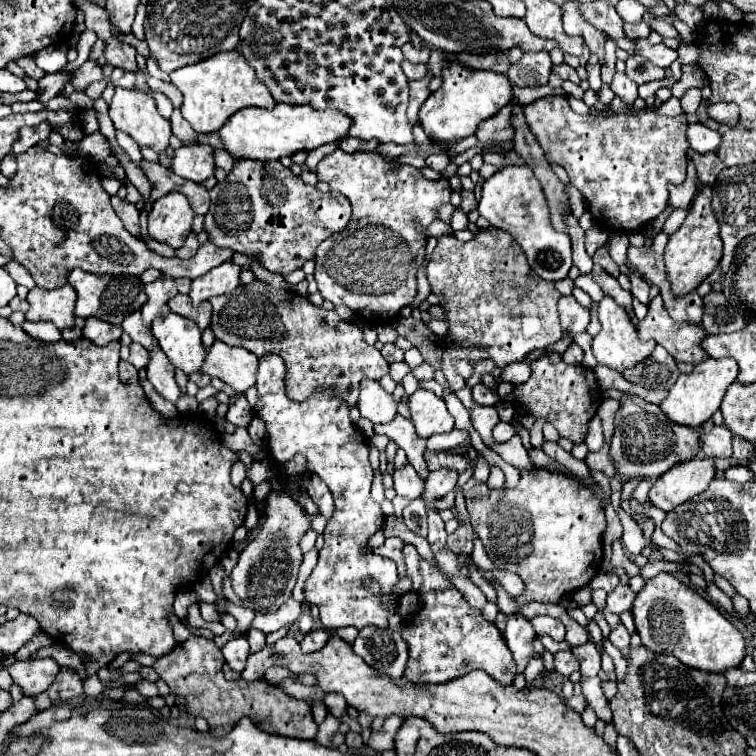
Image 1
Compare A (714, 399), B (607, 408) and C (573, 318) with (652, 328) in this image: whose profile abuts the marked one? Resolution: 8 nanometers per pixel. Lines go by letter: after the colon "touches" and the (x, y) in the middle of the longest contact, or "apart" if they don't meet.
A: touches (702, 361)
B: apart
C: apart

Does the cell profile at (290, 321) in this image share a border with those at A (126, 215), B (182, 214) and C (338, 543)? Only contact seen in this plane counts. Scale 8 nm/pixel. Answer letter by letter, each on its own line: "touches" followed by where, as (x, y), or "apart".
A: apart
B: apart
C: touches (307, 398)

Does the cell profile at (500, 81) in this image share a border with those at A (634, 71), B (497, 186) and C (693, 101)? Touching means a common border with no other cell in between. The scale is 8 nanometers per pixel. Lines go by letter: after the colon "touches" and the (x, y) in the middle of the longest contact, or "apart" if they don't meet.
A: apart
B: apart
C: apart

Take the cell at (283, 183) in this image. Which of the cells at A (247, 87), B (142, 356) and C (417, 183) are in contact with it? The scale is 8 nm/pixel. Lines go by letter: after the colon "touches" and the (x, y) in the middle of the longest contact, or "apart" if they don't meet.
A: apart
B: apart
C: touches (344, 227)

